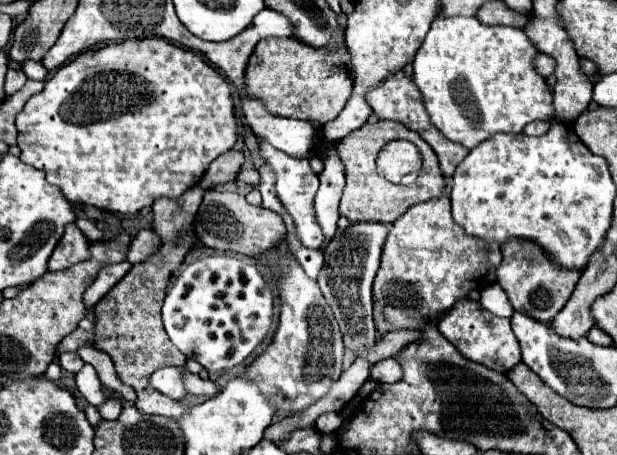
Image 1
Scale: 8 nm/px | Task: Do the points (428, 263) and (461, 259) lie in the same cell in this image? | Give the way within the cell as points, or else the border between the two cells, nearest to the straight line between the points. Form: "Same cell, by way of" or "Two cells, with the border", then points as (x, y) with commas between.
Same cell, by way of (443, 264)

